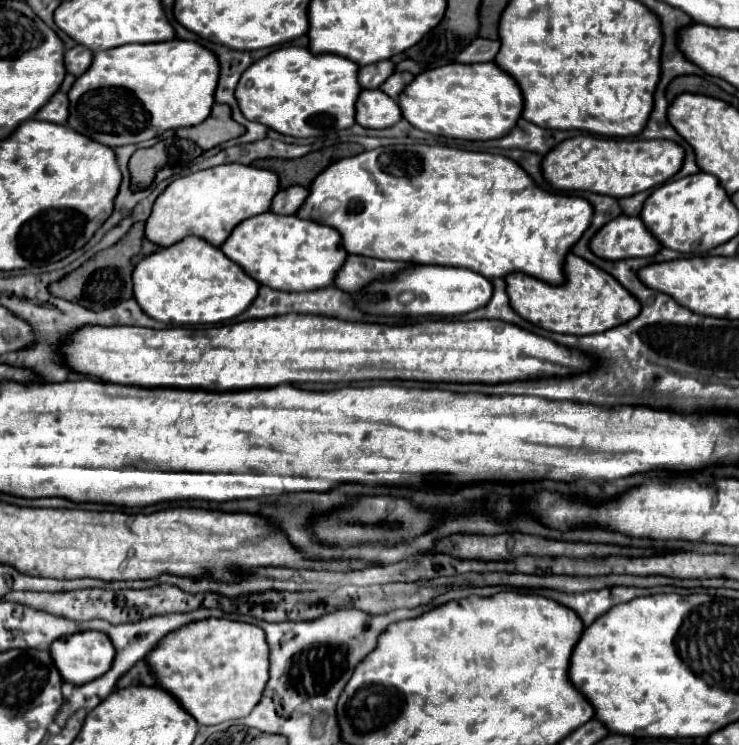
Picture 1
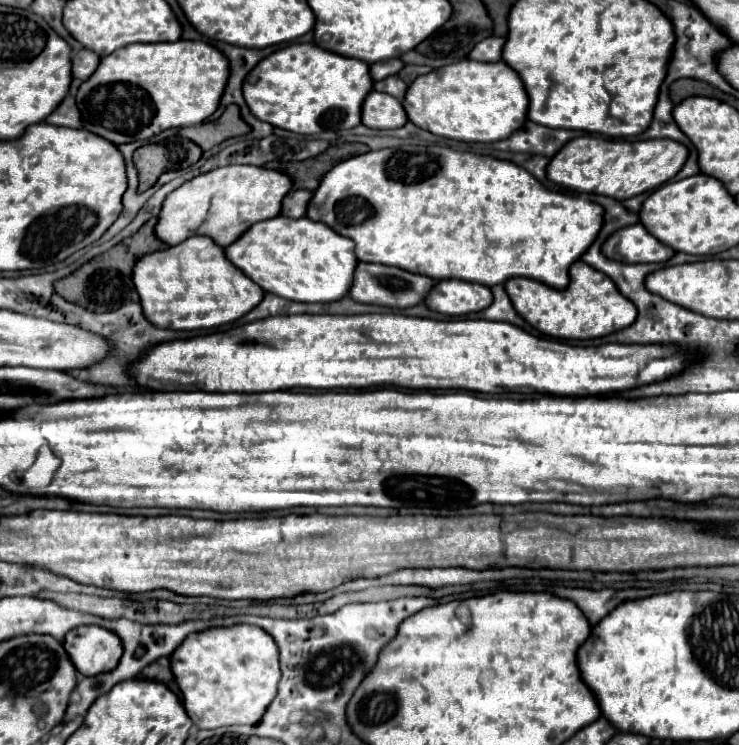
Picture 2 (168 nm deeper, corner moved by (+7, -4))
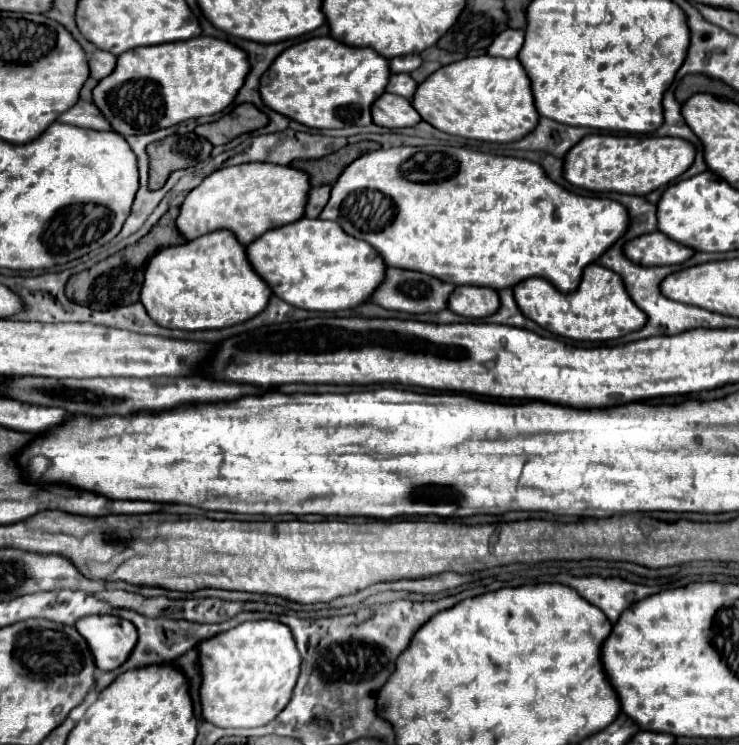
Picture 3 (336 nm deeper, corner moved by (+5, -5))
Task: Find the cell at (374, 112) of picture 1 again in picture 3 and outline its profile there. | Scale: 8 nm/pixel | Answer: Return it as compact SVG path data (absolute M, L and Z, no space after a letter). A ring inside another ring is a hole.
M382 94L372 104L372 120L384 128L404 128L416 126L420 122L420 114L412 108L406 98L394 94Z

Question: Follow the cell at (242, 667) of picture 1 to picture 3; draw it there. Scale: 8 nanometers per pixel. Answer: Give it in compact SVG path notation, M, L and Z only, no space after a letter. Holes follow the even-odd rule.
M274 620L244 622L198 644L200 664L200 706L202 718L220 728L256 728L270 722L290 702L290 694L300 670L300 654L290 628Z

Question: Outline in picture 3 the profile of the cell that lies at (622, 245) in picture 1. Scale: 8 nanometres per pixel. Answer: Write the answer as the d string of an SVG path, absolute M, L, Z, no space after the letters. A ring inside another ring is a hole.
M656 230L626 242L624 254L626 258L642 266L662 266L682 264L694 254L694 250L686 250L686 246L678 246L678 242L670 242L664 234L658 234Z

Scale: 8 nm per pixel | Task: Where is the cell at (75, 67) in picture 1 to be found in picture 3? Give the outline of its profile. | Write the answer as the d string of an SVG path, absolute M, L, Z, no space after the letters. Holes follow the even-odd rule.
M96 50L90 58L88 58L88 64L90 64L90 78L96 78L96 80L102 80L104 76L108 76L114 66L116 66L116 56L112 54L106 54L102 50Z

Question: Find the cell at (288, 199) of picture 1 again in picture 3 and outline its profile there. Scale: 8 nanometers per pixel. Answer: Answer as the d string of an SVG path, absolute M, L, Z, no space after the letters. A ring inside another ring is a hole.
M330 186L310 188L310 190L308 190L306 208L304 208L304 216L306 216L306 218L318 218L318 214L320 214L322 208L326 206L328 198L330 198Z

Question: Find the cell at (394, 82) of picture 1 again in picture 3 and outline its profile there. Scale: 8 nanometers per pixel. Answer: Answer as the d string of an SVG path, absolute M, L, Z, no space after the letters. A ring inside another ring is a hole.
M392 74L390 76L390 82L386 86L386 92L390 94L398 94L406 100L412 100L414 96L414 90L416 90L416 82L410 78L410 74Z

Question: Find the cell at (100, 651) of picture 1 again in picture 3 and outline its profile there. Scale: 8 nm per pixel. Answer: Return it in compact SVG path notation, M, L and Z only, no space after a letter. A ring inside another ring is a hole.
M114 616L80 618L76 622L76 630L88 642L94 664L100 670L122 666L138 640L134 626Z

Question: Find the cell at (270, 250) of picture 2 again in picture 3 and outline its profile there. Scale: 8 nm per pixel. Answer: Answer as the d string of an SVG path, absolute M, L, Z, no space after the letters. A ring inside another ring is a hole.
M300 218L298 222L274 228L262 234L260 238L256 238L254 244L248 244L246 254L256 274L262 280L266 280L266 284L278 298L282 298L284 302L296 308L316 310L316 312L336 312L366 302L370 294L380 286L386 270L386 264L382 262L380 254L368 242L348 236L336 222L320 220L320 218L316 220Z

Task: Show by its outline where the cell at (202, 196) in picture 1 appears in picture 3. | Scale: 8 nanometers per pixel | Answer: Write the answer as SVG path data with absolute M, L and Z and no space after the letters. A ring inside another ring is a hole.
M252 162L220 168L186 194L180 204L176 228L186 240L194 240L214 230L230 230L240 244L248 246L260 234L302 218L302 202L306 202L308 188L308 176L288 166Z

